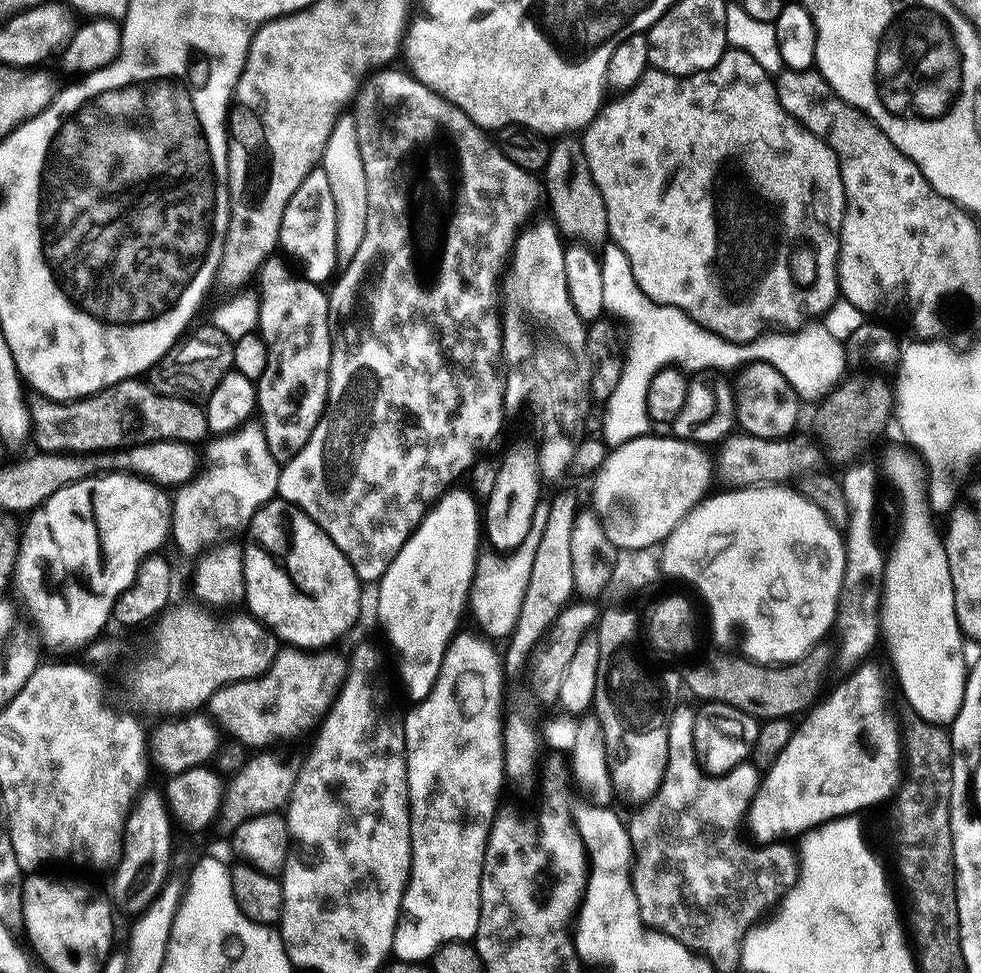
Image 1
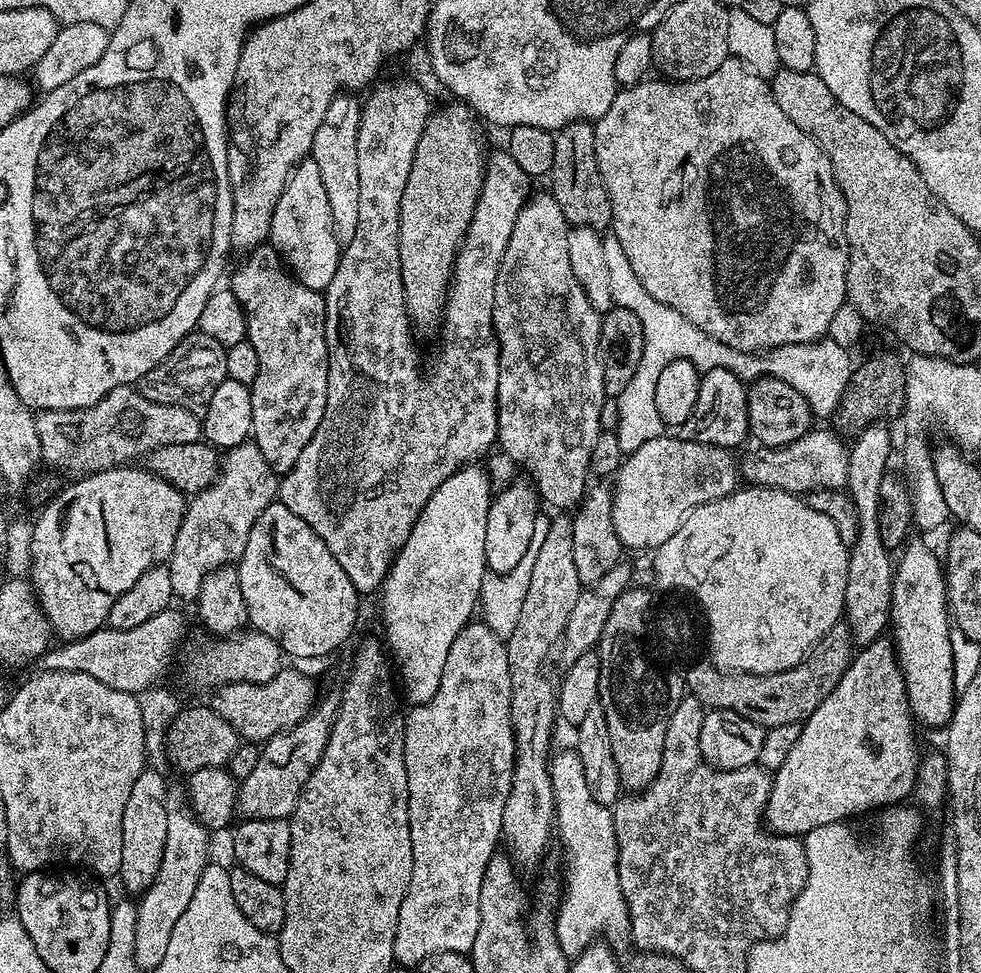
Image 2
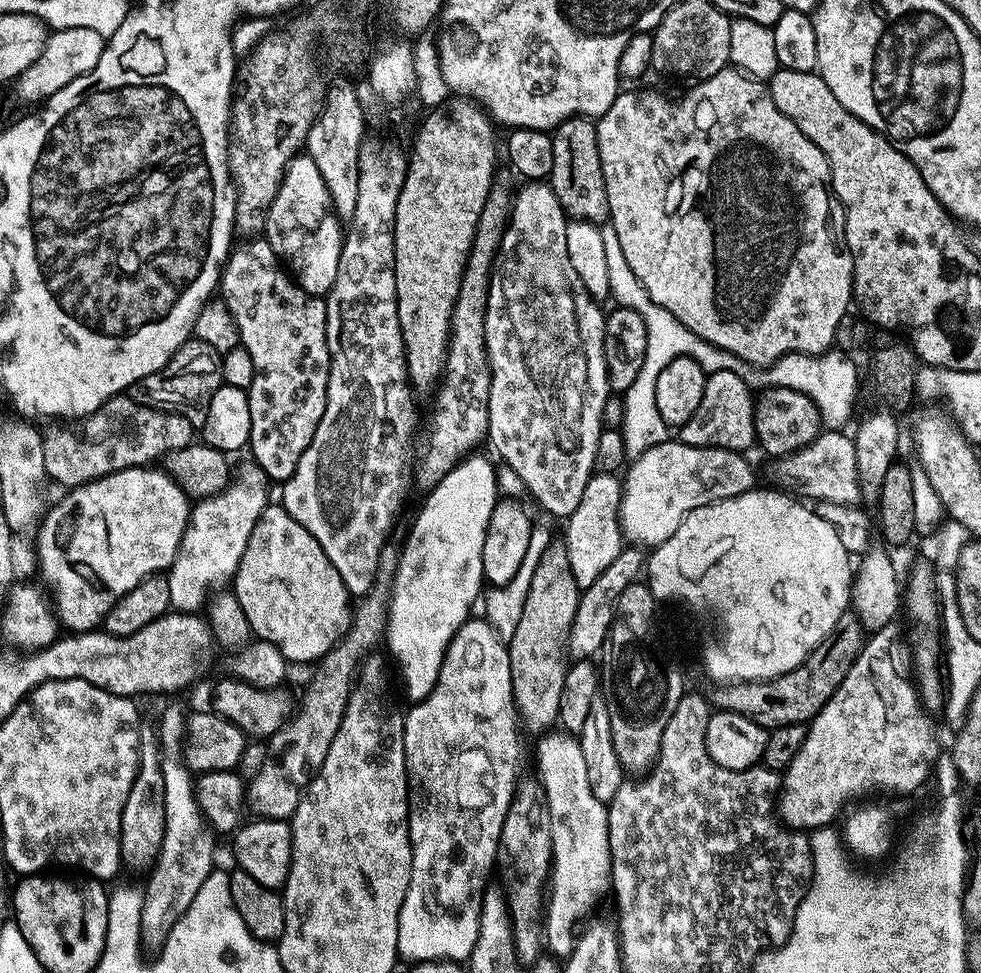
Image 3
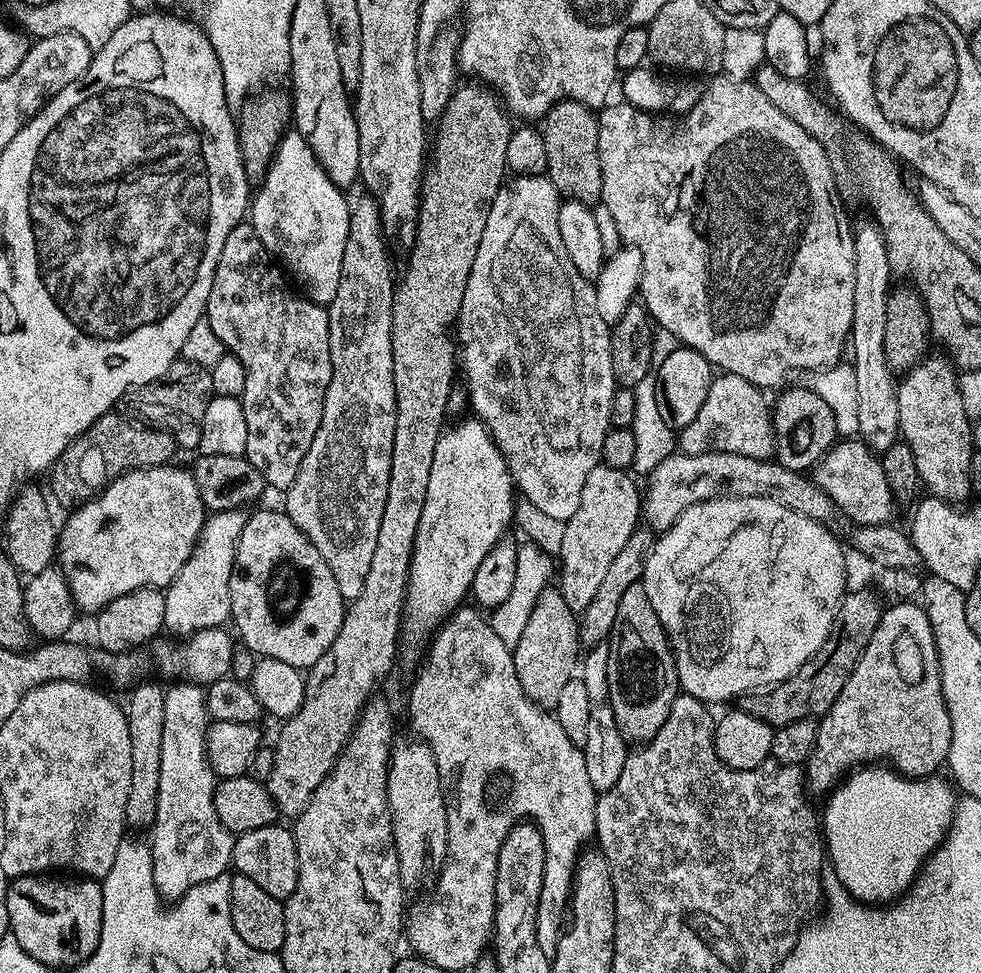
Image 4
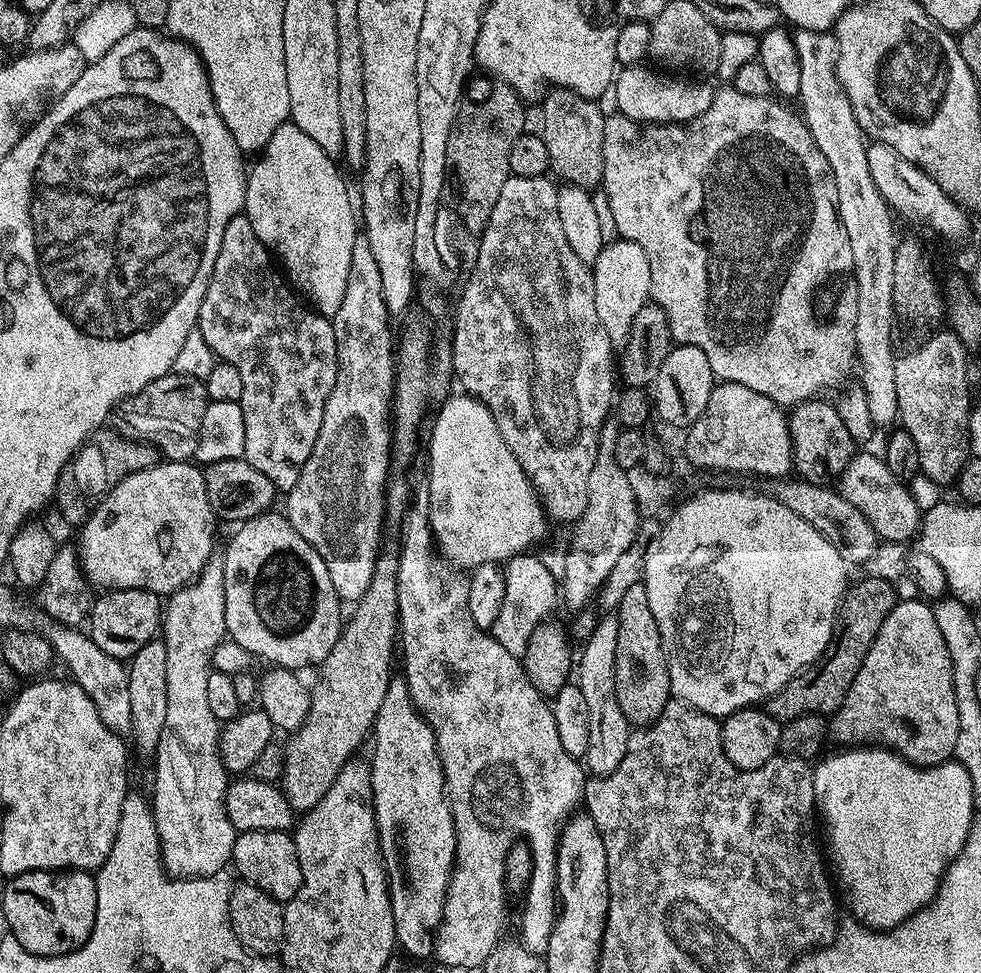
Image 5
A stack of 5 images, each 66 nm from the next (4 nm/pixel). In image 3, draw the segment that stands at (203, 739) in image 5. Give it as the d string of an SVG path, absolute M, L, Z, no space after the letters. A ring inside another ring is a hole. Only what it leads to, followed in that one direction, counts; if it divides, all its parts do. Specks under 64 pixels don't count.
M249 466L219 495L205 496L191 505L180 553L166 572L170 602L175 611L199 613L213 594L227 589L233 583L246 550L246 542L250 542L250 534L262 510L269 507L268 487L268 475L261 468ZM172 704L160 716L158 725L159 744L162 749L163 760L161 762L162 774L165 776L165 836L162 838L160 855L154 861L152 873L148 876L148 889L143 889L142 903L138 908L138 919L143 939L148 940L155 946L163 945L165 937L168 936L178 918L186 914L190 902L194 902L194 894L202 890L202 882L217 867L216 864L216 839L217 833L211 824L204 819L204 811L196 800L196 785L193 773L187 763L182 759L182 749L186 744L186 729L189 727L189 717L184 714L184 708L180 704Z

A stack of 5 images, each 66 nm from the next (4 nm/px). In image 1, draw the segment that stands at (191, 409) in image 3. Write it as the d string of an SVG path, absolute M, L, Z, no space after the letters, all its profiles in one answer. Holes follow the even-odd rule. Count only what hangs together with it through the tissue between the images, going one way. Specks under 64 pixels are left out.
M204 322L201 328L195 328L150 370L150 383L155 392L167 396L183 394L188 398L207 398L232 368L233 340L222 334L222 330L215 328L211 322Z

